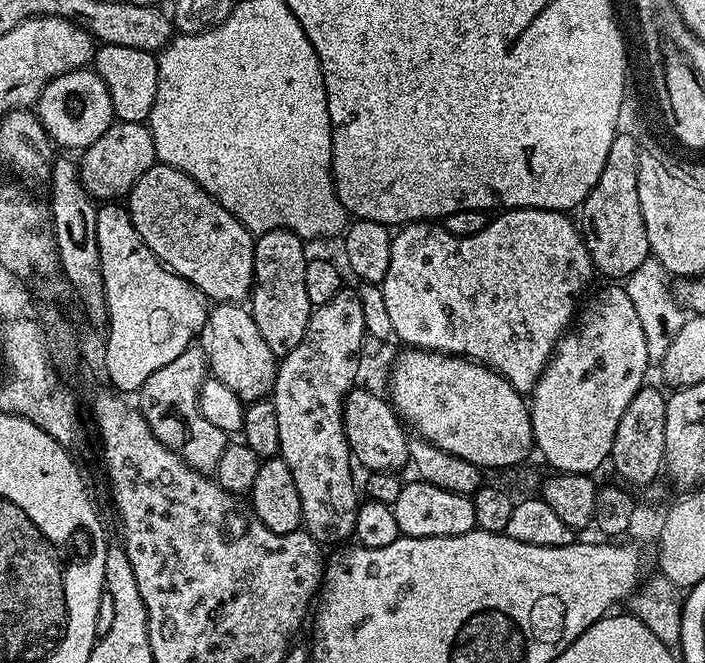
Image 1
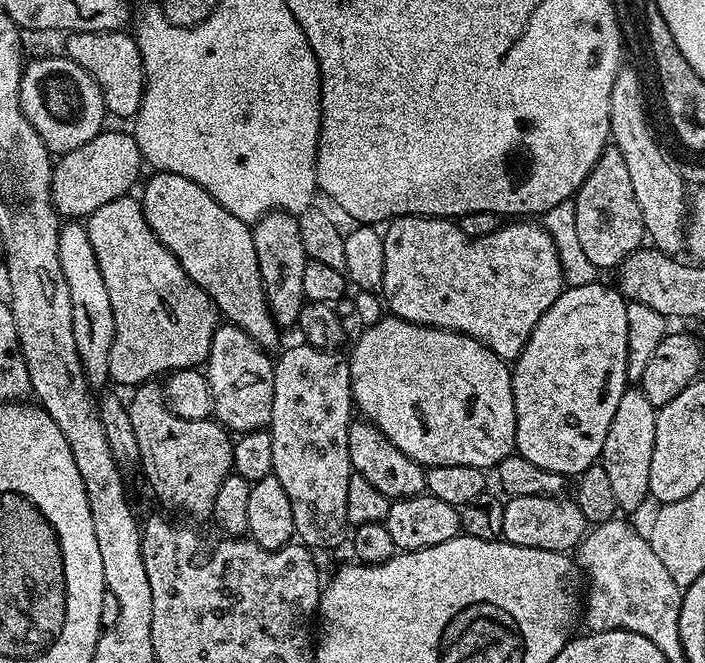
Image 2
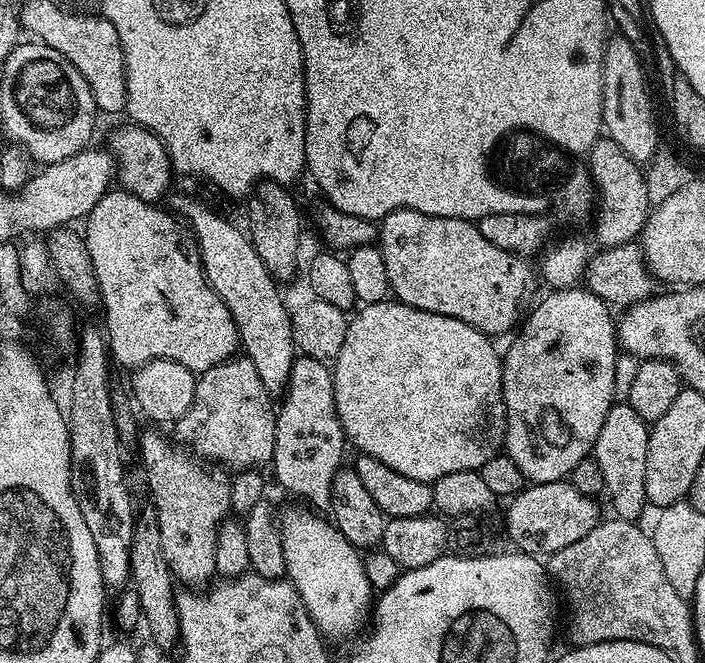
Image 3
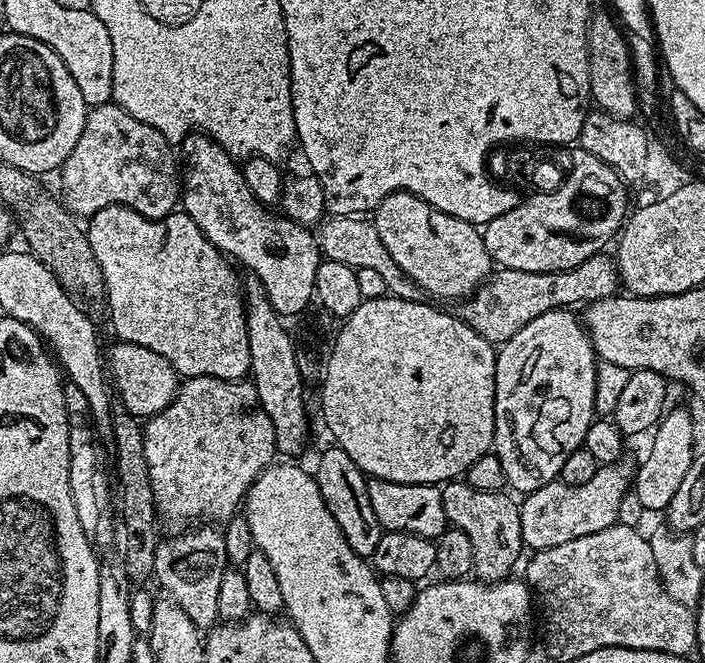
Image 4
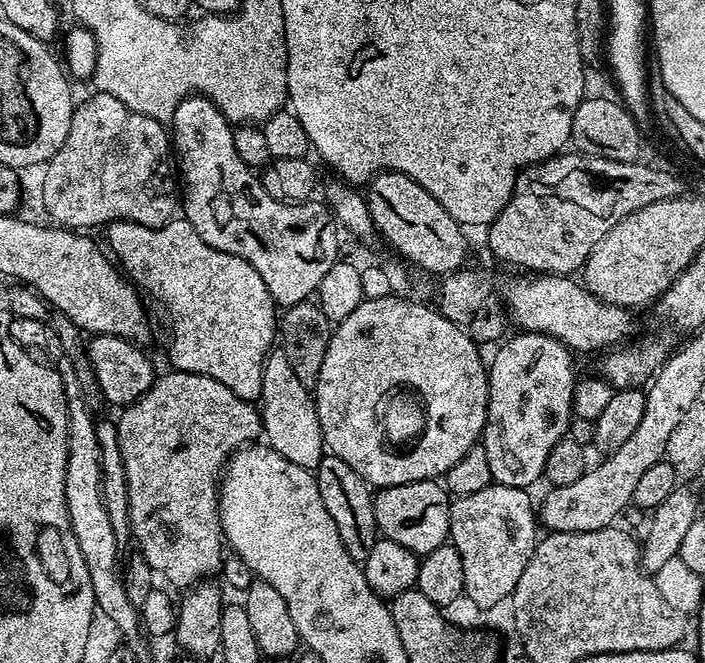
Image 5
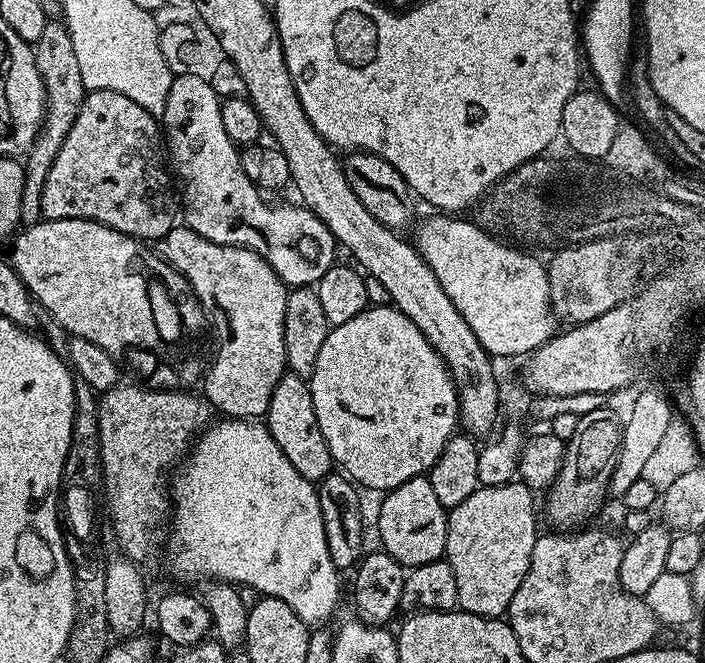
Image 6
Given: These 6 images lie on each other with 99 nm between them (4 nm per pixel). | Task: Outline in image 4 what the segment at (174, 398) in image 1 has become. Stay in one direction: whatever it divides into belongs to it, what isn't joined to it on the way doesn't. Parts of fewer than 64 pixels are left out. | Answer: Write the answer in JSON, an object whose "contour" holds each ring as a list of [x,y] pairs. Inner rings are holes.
{"contour":[[[192,526],[181,536],[172,536],[169,540],[161,539],[154,554],[154,580],[165,588],[163,590],[186,612],[200,630],[208,630],[220,620],[218,614],[218,589],[222,587],[222,574],[229,567],[226,542],[223,531],[216,526]]]}

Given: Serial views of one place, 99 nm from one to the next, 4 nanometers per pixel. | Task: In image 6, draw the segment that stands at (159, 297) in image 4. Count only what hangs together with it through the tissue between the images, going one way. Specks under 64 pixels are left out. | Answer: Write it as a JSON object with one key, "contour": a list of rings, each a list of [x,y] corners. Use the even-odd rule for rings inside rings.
{"contour":[[[177,226],[168,231],[162,241],[162,247],[164,259],[188,280],[192,293],[205,309],[210,310],[211,315],[213,312],[224,323],[220,328],[220,345],[216,348],[216,357],[213,358],[208,372],[206,368],[202,376],[203,395],[225,417],[238,420],[267,417],[270,394],[274,394],[274,386],[278,386],[288,367],[284,319],[290,288],[280,280],[266,258],[259,256],[254,250],[208,241],[185,226]]]}

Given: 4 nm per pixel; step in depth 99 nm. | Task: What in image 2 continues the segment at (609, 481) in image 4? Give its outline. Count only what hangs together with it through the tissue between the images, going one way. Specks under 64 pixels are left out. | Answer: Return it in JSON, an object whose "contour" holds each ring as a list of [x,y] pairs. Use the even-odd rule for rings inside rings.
{"contour":[[[514,496],[504,505],[502,536],[514,546],[571,553],[589,531],[588,519],[578,510],[575,499],[558,496]]]}

